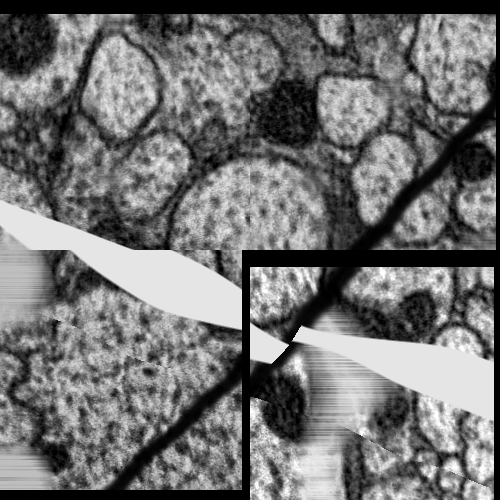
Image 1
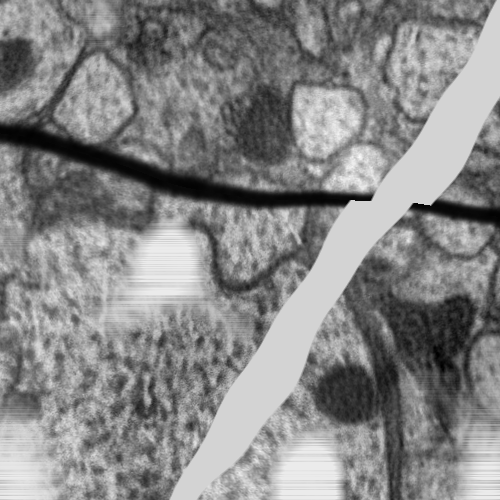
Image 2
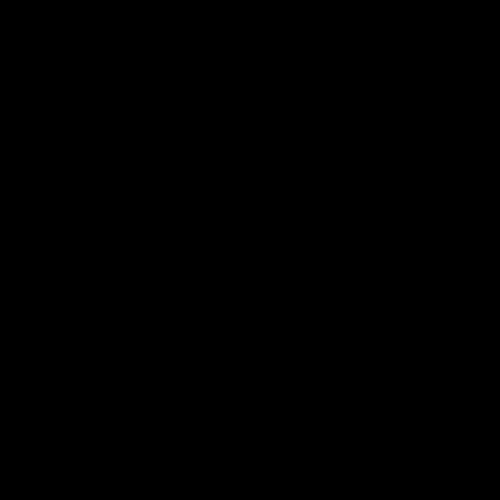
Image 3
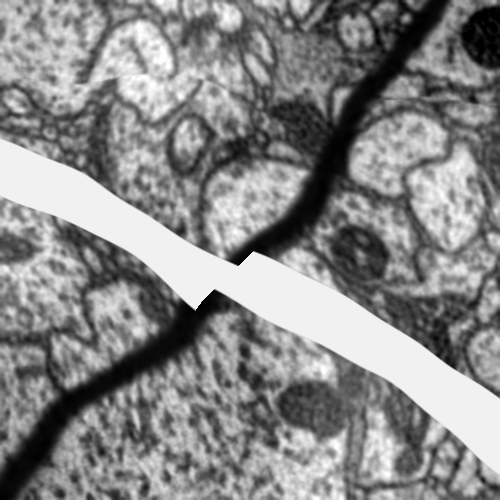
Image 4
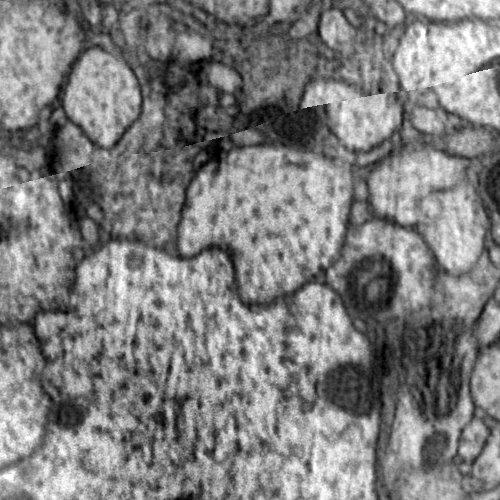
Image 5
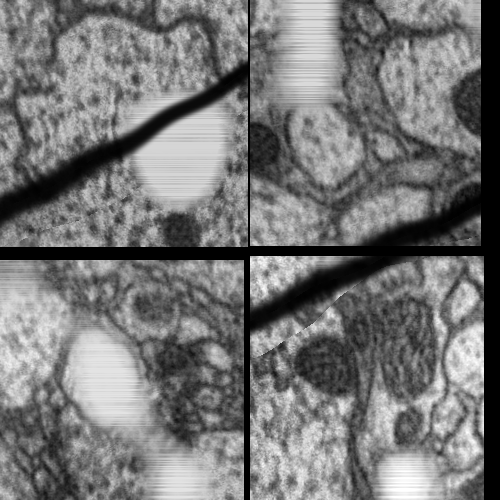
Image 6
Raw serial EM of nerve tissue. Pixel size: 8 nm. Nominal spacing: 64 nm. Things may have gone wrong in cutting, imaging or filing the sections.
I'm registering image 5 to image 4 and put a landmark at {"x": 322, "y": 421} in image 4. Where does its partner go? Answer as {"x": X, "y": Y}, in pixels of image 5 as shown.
{"x": 352, "y": 402}

